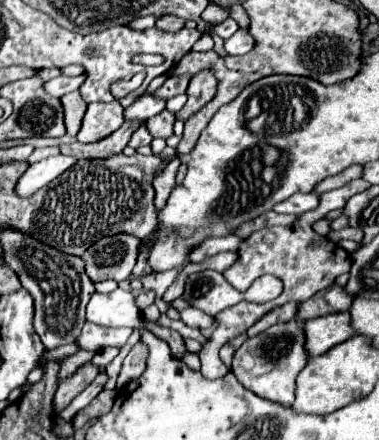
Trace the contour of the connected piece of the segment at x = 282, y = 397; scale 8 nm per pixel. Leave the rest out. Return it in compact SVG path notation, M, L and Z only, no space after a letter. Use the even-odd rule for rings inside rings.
M286 321L272 325L270 329L258 333L258 337L250 337L242 343L242 347L234 353L232 361L232 373L238 377L238 381L254 391L256 395L278 401L282 405L294 403L294 391L296 391L296 375L306 367L308 353L304 349L304 333L302 333L302 321ZM262 343L268 343L268 359L262 349ZM244 361L252 361L250 367L244 367Z

